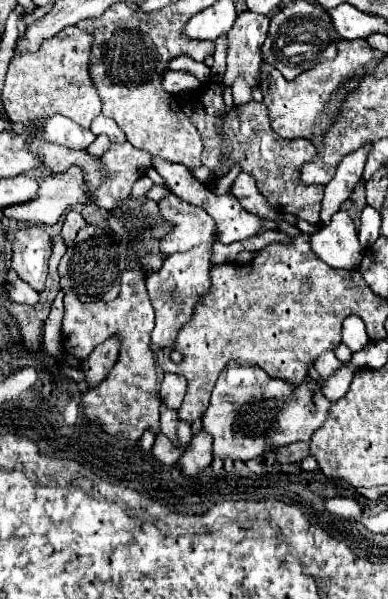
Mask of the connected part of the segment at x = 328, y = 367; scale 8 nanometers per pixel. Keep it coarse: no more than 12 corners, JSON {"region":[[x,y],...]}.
{"region":[[323,352],[315,360],[321,380],[331,376],[343,364],[335,352]]}

